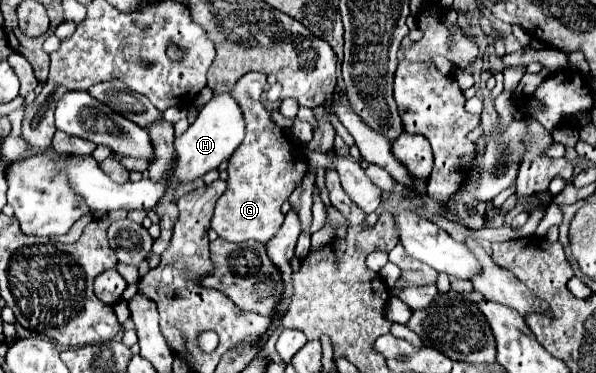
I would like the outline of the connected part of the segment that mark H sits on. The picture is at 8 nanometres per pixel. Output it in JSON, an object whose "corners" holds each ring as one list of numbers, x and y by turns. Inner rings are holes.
{"corners":[[219,92,215,94,197,114,195,122,183,132,181,136,174,139,175,168,173,168,173,178,179,178,179,182,189,182,195,178,201,178,205,172,217,168,223,160,231,158,235,148,243,142,245,136,245,120,241,106,233,98,231,92]]}

